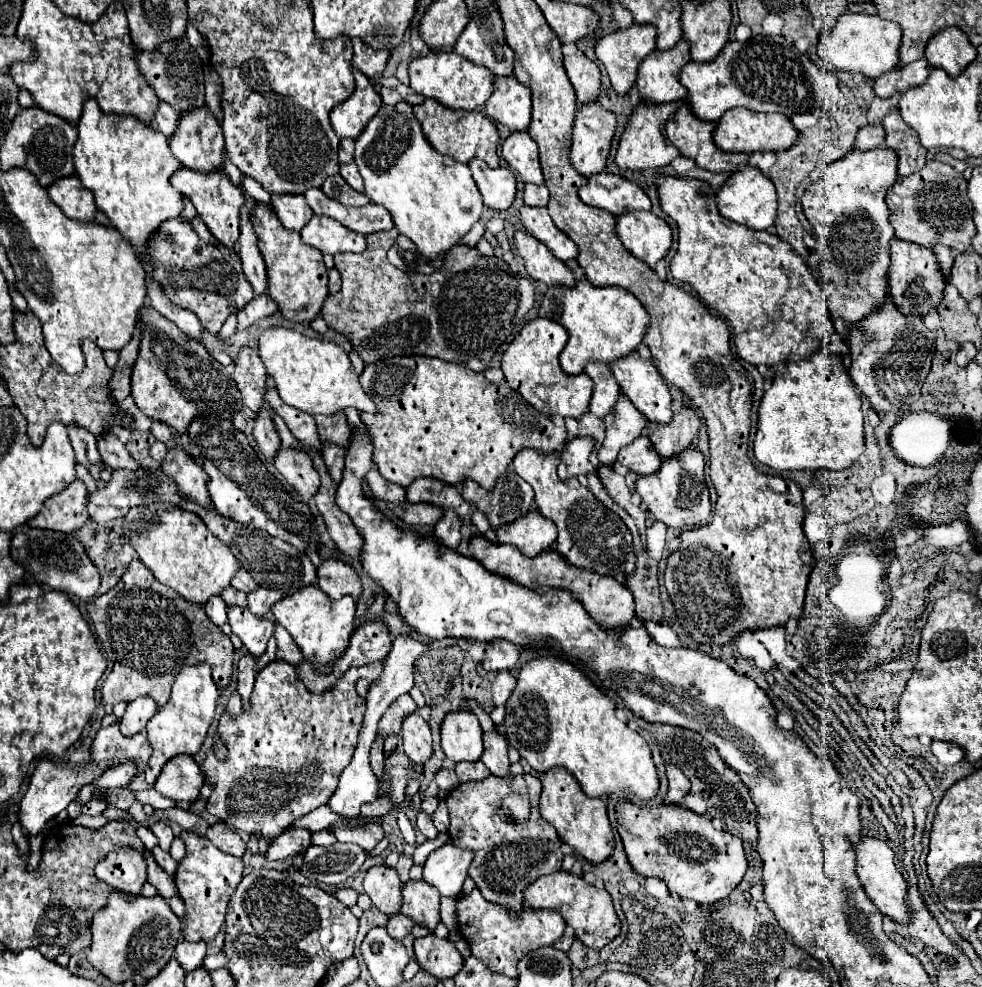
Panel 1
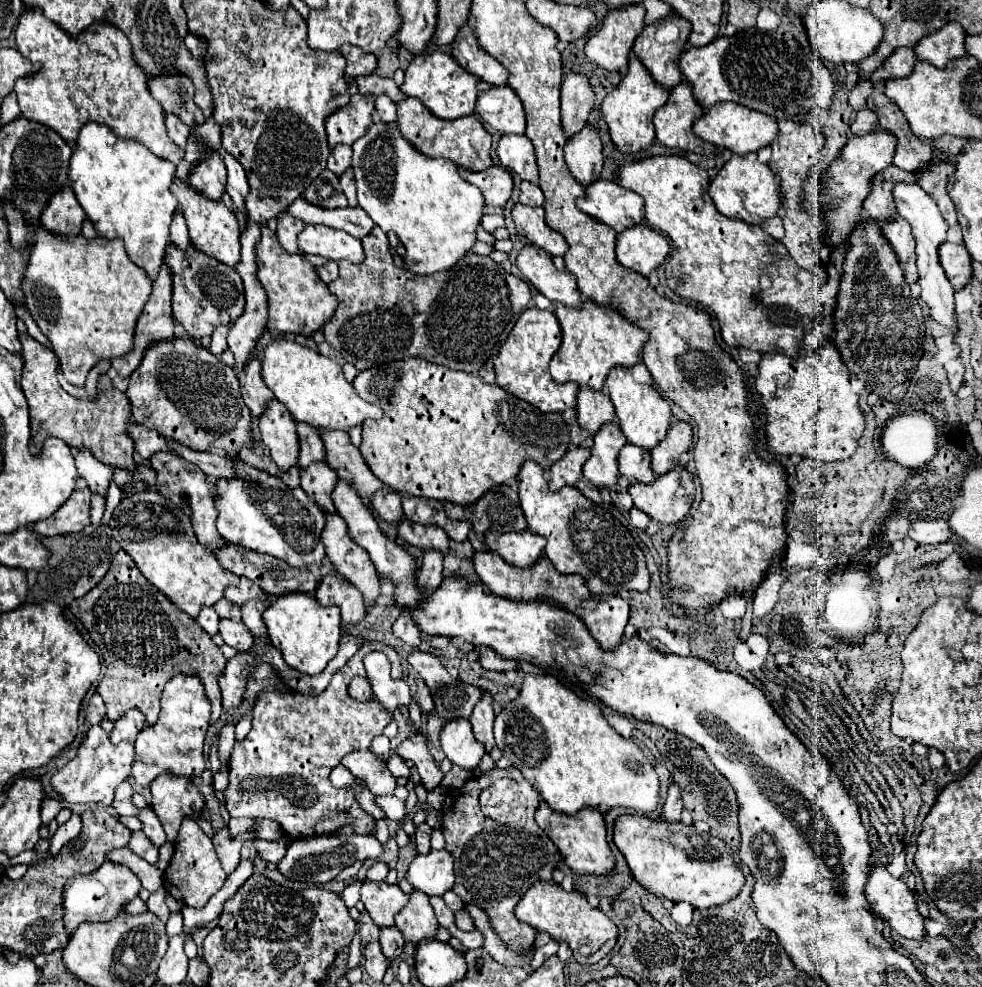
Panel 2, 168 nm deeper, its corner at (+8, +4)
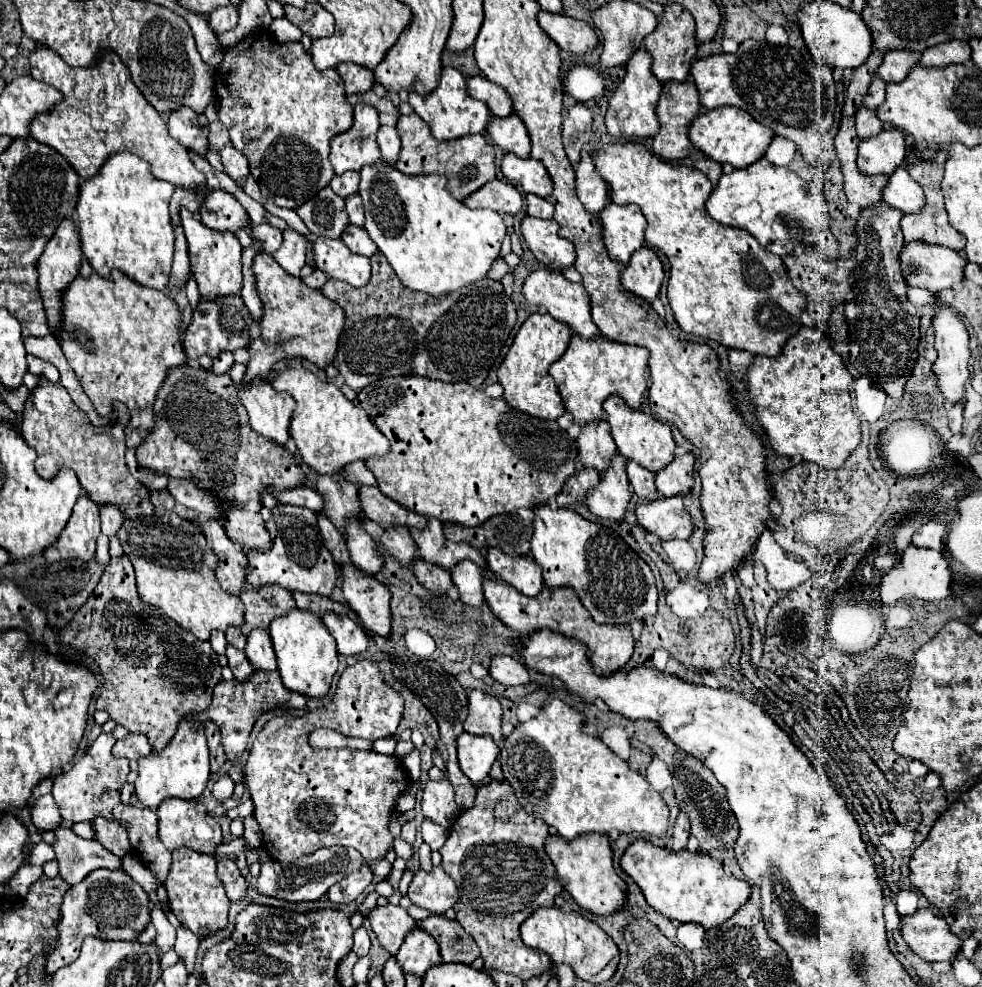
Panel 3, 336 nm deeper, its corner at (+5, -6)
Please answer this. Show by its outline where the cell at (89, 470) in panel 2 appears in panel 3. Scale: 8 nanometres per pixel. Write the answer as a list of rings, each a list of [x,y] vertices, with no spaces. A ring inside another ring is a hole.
[[[101,504],[101,532],[111,536],[117,534],[123,522],[123,512],[113,504]]]

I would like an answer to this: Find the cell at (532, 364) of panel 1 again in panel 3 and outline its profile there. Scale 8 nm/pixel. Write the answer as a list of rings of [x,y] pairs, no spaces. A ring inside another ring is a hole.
[[[531,314],[523,326],[519,328],[503,364],[497,370],[499,384],[505,388],[503,398],[517,410],[543,418],[543,420],[557,420],[565,414],[563,398],[557,392],[553,378],[549,376],[549,366],[563,356],[571,338],[571,328],[549,314]]]

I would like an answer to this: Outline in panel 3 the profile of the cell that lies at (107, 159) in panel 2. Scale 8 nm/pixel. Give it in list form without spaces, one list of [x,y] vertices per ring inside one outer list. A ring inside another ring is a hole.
[[[111,154],[99,174],[79,186],[77,222],[83,256],[99,276],[107,278],[111,270],[121,270],[143,286],[165,290],[173,260],[173,228],[169,200],[175,186],[151,174],[147,160],[137,154]]]

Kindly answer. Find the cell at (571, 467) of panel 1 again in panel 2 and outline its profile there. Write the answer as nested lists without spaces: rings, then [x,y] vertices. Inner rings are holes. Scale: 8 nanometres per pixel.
[[[578,446],[578,448],[570,448],[562,460],[552,464],[548,472],[550,490],[556,492],[562,486],[574,486],[582,476],[582,466],[588,460],[588,456],[590,456],[590,450]]]

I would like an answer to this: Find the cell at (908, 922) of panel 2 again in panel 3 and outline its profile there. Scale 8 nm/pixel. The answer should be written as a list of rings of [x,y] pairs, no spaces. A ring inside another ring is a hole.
[[[919,908],[911,916],[901,916],[899,932],[907,946],[927,962],[951,960],[961,946],[961,940],[949,932],[947,922],[929,908]]]

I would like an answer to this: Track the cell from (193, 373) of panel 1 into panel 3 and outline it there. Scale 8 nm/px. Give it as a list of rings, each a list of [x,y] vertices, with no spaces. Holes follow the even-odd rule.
[[[201,366],[193,368],[193,382],[163,382],[155,400],[155,426],[147,434],[145,440],[137,446],[137,462],[145,468],[153,468],[169,478],[197,478],[199,488],[213,490],[223,500],[233,500],[235,506],[225,508],[225,530],[229,538],[247,548],[269,548],[271,540],[259,516],[261,502],[259,496],[267,486],[275,486],[277,490],[287,490],[301,486],[305,482],[305,472],[293,460],[293,456],[283,448],[267,442],[267,438],[255,434],[249,426],[247,412],[239,402],[237,388],[229,374],[213,374]]]

